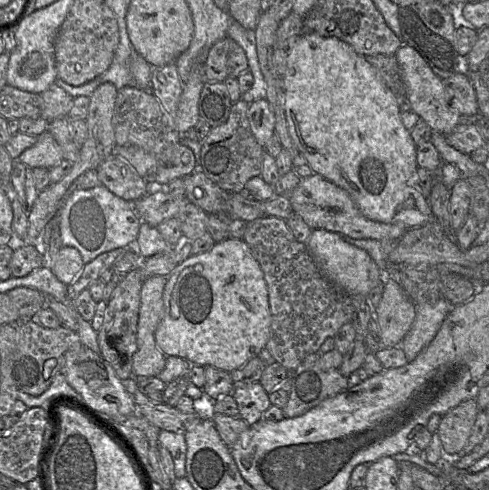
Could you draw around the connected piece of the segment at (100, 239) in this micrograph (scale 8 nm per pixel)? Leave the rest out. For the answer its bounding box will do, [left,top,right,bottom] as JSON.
[58,185,142,264]

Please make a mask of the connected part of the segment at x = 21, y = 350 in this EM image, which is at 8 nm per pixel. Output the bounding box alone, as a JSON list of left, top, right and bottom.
[8,319,82,396]

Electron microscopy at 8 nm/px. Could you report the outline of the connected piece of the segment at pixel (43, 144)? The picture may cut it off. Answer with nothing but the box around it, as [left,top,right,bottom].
[18,130,64,169]

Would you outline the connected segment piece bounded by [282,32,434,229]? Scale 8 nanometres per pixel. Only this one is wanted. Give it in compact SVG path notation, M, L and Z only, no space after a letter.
M315 32L303 33L289 40L287 48L287 70L282 77L285 93L285 115L288 131L300 153L307 159L313 171L337 186L345 189L357 205L361 213L374 221L383 223L403 223L408 229L425 225L434 214L428 203L428 199L417 188L417 145L411 137L400 116L400 105L395 96L387 87L379 72L359 55L351 45L337 37L323 37Z

